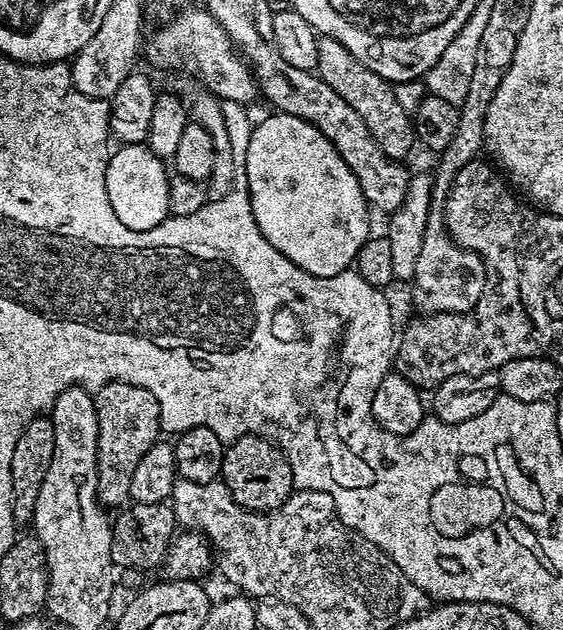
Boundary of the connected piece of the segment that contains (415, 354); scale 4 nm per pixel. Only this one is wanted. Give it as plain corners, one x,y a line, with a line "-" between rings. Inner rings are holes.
429,313
424,317
417,317
409,328
401,335
395,347
395,371
398,375
405,376
408,383
418,389
436,388
438,383
447,381
451,377
461,375
465,369
465,345
469,345
465,335
473,329
467,329
463,323
462,314
434,314

